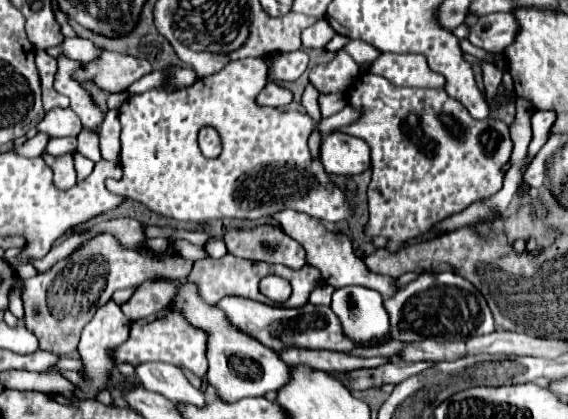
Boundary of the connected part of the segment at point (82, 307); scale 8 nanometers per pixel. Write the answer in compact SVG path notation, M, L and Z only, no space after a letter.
M96 234L90 240L82 242L76 252L72 252L64 260L58 260L48 272L36 274L34 278L26 278L22 282L26 328L36 334L42 350L48 350L56 356L68 356L76 350L82 328L92 320L96 308L108 302L118 288L130 288L146 280L162 280L172 276L180 280L190 272L190 260L172 260L174 258L168 258L168 254L152 256L124 248L112 234Z

